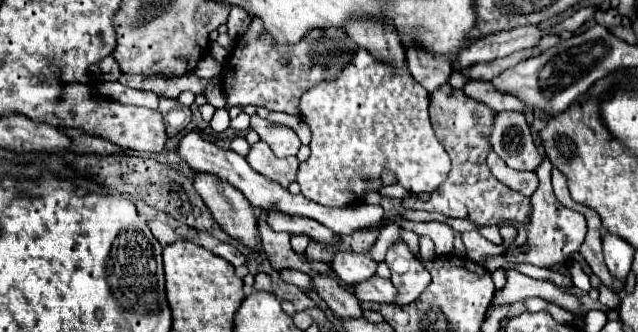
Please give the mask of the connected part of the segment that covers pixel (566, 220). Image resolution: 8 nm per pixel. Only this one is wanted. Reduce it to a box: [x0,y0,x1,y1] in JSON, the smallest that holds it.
[504,159,586,267]

